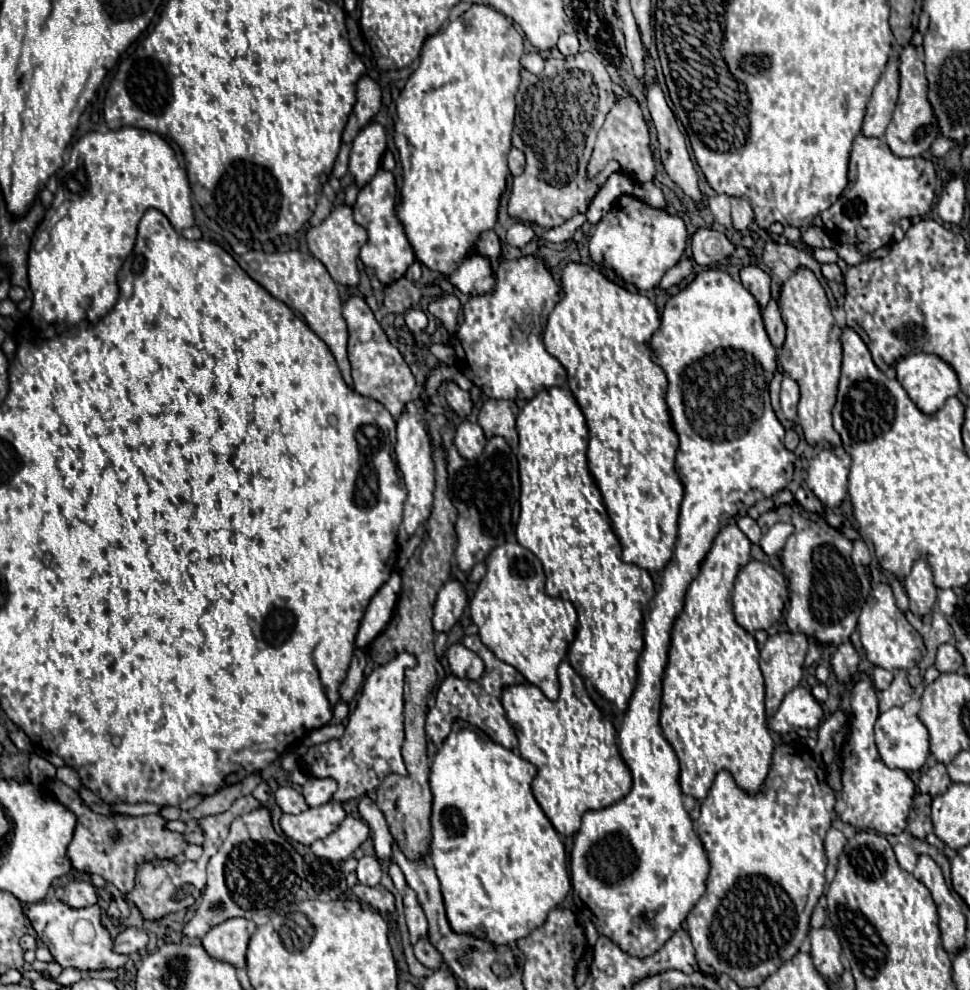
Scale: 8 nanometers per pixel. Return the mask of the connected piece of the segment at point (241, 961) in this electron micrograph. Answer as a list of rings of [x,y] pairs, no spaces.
[[[233,917],[211,927],[201,943],[211,957],[219,961],[227,961],[237,969],[243,969],[247,965],[247,959],[245,959],[247,943],[255,933],[255,929],[257,925],[253,921]]]

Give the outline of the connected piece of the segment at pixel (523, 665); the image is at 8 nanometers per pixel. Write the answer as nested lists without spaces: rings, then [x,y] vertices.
[[[505,543],[501,547],[495,547],[487,555],[487,573],[479,581],[479,587],[469,607],[471,619],[479,627],[479,637],[483,645],[489,647],[495,653],[495,657],[499,657],[503,663],[515,667],[531,685],[539,687],[547,699],[555,701],[559,697],[557,667],[561,665],[561,661],[567,659],[569,645],[575,639],[575,627],[569,623],[563,601],[559,597],[549,597],[545,593],[545,575],[541,561],[519,543]]]

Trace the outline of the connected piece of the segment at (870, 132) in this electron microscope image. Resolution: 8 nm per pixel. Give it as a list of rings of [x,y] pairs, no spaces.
[[[893,57],[887,63],[887,69],[879,83],[873,89],[873,97],[867,103],[867,113],[863,121],[861,133],[865,137],[883,137],[889,121],[891,121],[891,111],[895,109],[899,95],[899,59]]]

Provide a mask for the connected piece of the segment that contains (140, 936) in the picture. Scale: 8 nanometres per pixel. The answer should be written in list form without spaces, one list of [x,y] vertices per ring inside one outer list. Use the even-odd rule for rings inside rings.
[[[127,927],[123,933],[119,933],[115,937],[115,951],[117,953],[135,953],[139,949],[143,949],[149,943],[149,937],[143,929],[137,927]]]

